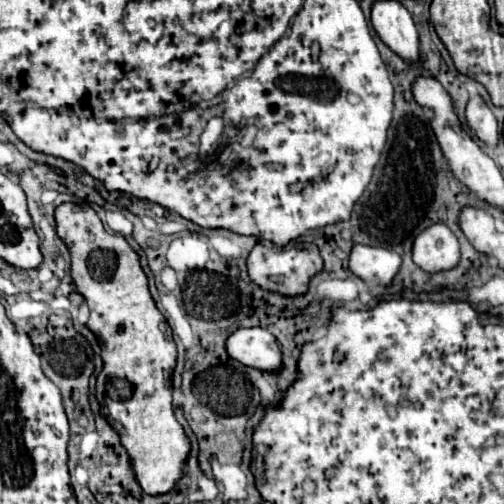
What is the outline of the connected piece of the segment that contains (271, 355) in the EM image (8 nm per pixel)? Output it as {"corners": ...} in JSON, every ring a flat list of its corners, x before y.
{"corners":[[240,327,226,339,226,351,246,367,276,371,282,361,280,345,262,327]]}

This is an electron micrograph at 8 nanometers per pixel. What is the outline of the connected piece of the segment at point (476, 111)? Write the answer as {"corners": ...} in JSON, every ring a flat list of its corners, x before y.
{"corners":[[476,95,476,97,472,97,468,101,466,121,468,121,468,127,478,135,480,141,484,141,488,145,496,145,498,143,498,123,496,123,496,117,488,109,488,105,484,103,484,99,480,95]]}

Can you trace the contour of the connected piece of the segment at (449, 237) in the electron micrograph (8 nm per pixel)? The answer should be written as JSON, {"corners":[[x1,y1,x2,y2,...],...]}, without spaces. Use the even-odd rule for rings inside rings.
{"corners":[[434,223,416,235,412,257,418,267,424,267,424,271,452,269,460,261,458,239,444,223]]}

